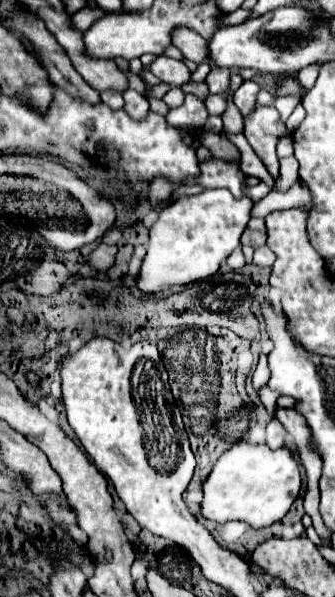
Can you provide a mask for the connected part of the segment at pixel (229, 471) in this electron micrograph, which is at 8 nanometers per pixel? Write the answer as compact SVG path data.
M238 442L216 460L212 472L204 480L204 500L200 504L200 514L206 520L216 522L218 508L218 524L240 520L250 528L264 528L288 514L298 492L300 472L290 450L270 450L266 444L252 446Z

